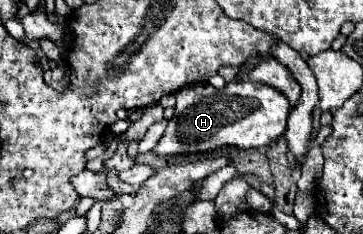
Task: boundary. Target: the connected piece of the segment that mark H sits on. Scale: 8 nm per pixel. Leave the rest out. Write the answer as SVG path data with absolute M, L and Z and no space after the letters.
M228 82L222 90L210 84L190 84L176 92L174 118L168 120L166 132L156 144L154 152L166 154L188 154L188 152L212 152L218 146L236 148L262 148L276 142L288 124L290 102L288 98L260 82Z

